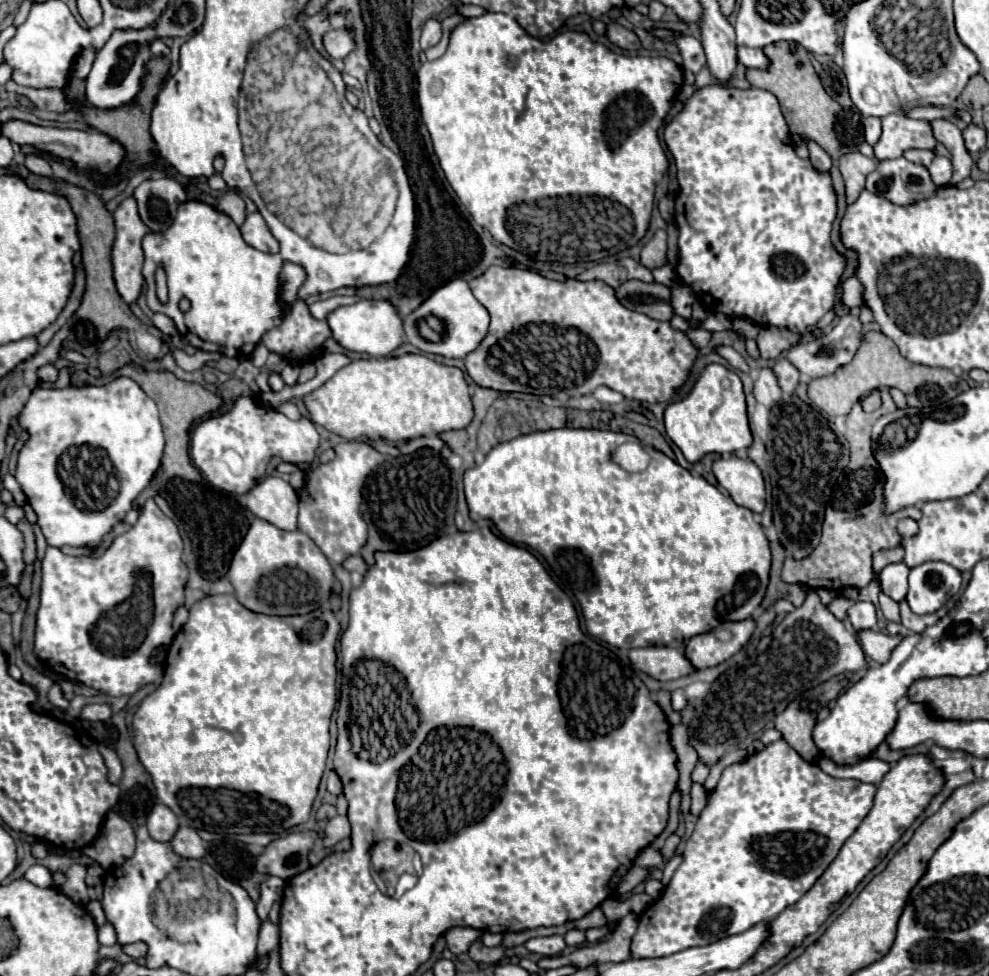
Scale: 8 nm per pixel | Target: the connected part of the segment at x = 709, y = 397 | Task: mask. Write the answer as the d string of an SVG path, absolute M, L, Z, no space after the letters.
M708 364L690 394L668 404L664 410L664 426L668 438L682 450L688 462L698 462L710 452L732 454L738 448L748 448L752 444L752 434L748 428L746 400L740 378L720 364Z

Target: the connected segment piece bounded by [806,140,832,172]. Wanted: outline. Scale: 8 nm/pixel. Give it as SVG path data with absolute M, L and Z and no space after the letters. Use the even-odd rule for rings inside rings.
M806 140L806 144L808 144L808 150L810 150L810 162L812 162L812 166L814 166L816 170L820 170L820 172L830 172L830 168L832 168L832 158L830 158L816 142Z

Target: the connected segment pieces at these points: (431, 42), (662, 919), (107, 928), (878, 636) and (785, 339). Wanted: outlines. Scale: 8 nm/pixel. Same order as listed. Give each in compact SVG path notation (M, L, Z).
M436 18L426 20L426 24L422 28L422 36L420 36L422 50L426 50L430 46L436 46L440 42L440 38L442 38L442 24Z
M786 740L772 742L744 762L728 766L718 786L708 794L708 804L684 846L684 860L664 894L638 916L632 958L660 958L692 946L706 946L726 936L742 934L796 904L866 818L874 794L874 784L828 776L820 766L806 762Z
M104 924L104 926L98 930L98 940L100 940L102 946L114 946L114 944L118 944L114 926L112 926L112 924Z
M874 630L860 632L862 650L870 654L878 664L884 664L890 659L894 646L898 646L902 638L904 638L902 634L884 634Z
M764 326L760 328L756 344L758 344L760 356L768 360L768 358L776 358L780 352L790 348L798 340L800 340L800 334L796 332L790 332L786 328L776 328L776 326Z

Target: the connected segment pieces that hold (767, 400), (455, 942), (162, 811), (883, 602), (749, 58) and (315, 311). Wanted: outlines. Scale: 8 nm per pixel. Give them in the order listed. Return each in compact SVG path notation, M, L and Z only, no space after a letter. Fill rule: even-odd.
M770 368L760 370L760 376L754 382L754 396L766 408L772 408L772 406L776 406L780 402L782 392L780 392L780 386L776 384L776 378L772 376Z
M452 928L448 930L444 936L446 936L446 942L448 942L448 948L452 954L464 954L468 952L470 944L480 938L480 930L474 930L474 928Z
M158 802L150 814L148 814L148 820L146 820L146 826L148 826L148 832L154 840L160 840L160 842L168 842L172 840L176 828L178 828L178 818L176 814L162 802Z
M880 596L880 610L884 612L888 622L900 622L900 614L898 614L898 604L888 598L888 596Z
M738 46L738 62L742 62L746 68L768 66L768 58L764 56L762 48L748 48L748 46Z
M332 296L328 300L318 300L318 302L310 304L310 314L316 320L324 320L328 316L328 312L332 312L332 310L336 310L340 306L346 306L346 304L354 304L358 300L360 300L358 296Z

